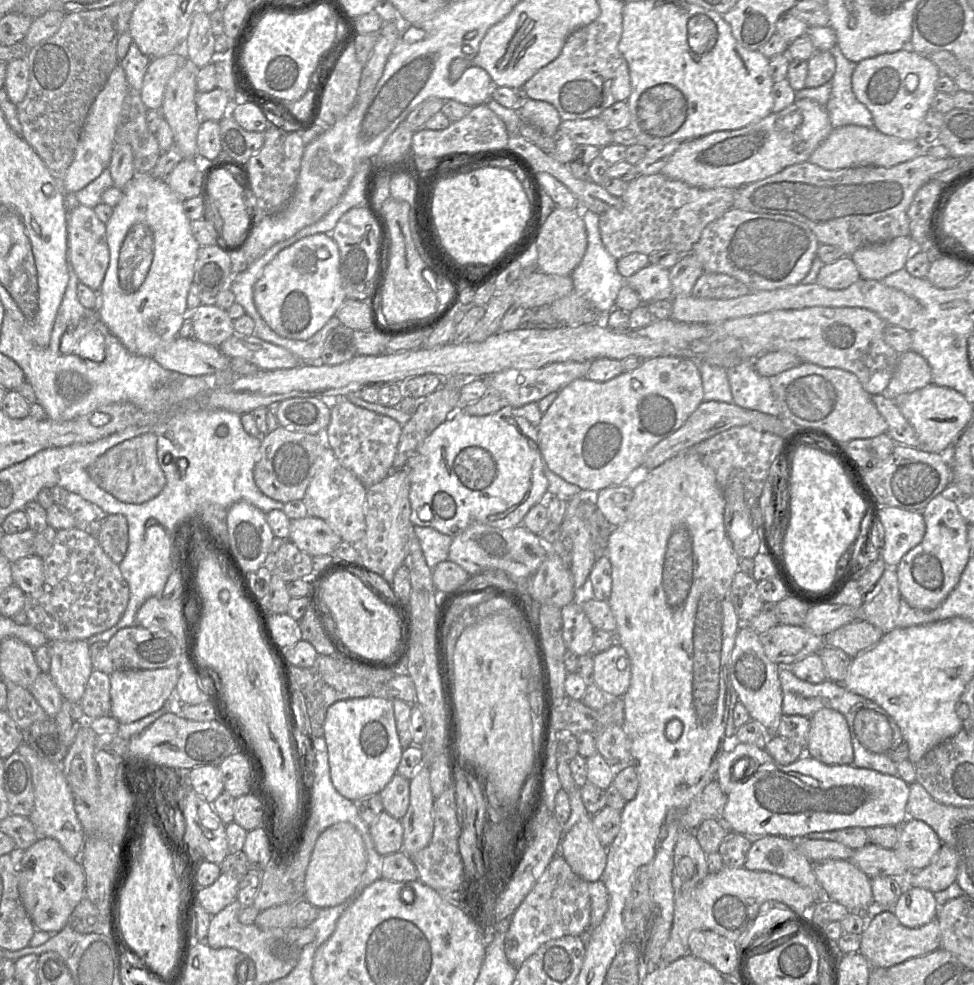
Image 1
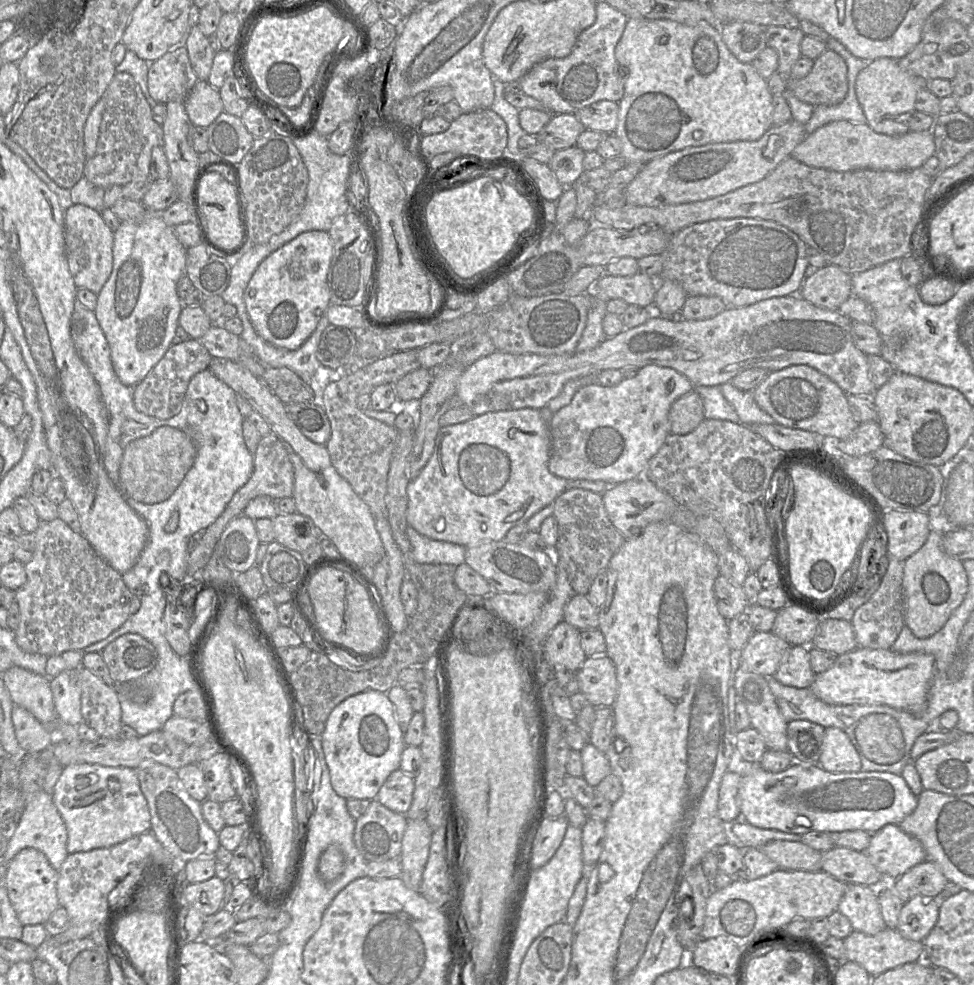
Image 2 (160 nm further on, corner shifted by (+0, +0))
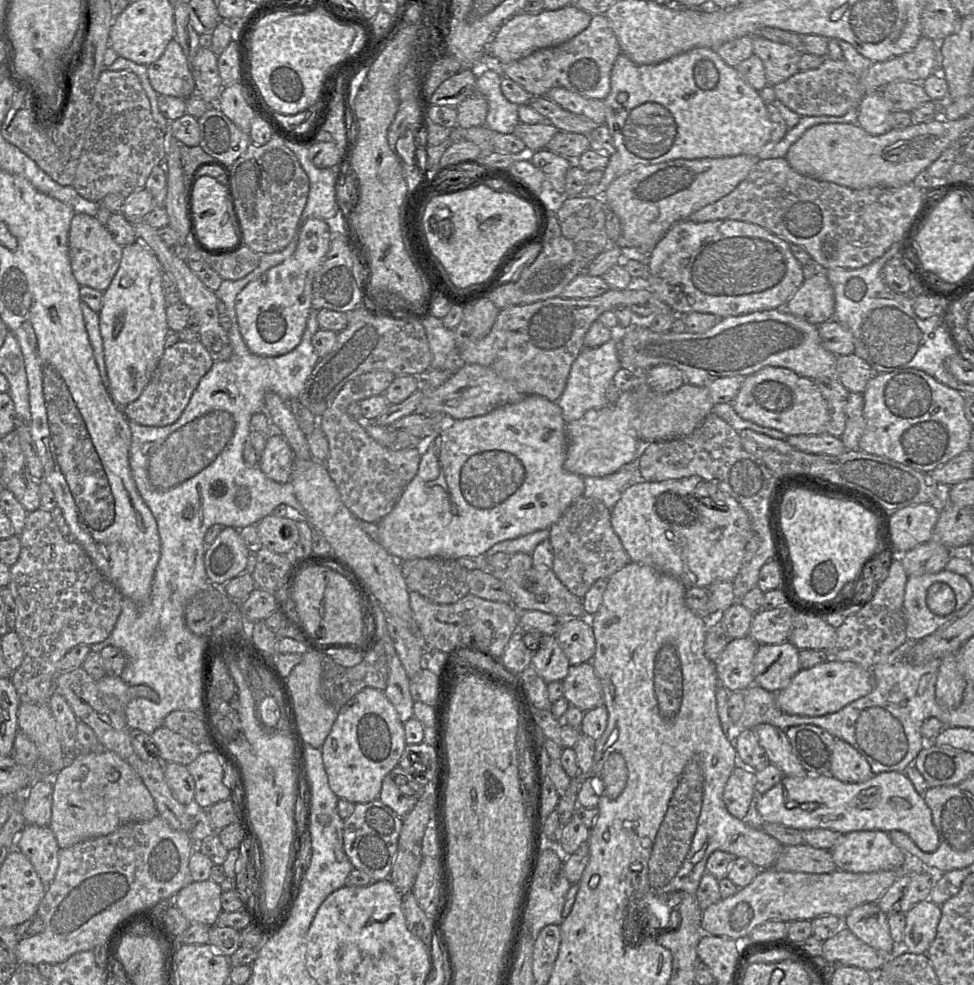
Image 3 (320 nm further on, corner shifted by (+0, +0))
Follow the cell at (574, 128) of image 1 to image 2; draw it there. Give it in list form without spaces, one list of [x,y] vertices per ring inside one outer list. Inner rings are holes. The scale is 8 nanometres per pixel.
[[[553,114],[548,124],[535,136],[555,151],[576,145],[585,126],[574,114]]]

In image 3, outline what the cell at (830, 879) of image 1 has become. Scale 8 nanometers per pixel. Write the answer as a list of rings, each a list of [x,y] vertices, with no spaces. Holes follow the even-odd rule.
[[[868,902],[852,909],[843,918],[843,925],[874,949],[896,953],[898,945],[890,936],[887,917],[876,903]]]

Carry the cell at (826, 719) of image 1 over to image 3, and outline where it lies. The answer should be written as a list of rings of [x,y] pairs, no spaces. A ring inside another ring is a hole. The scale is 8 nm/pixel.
[[[835,739],[830,775],[845,783],[864,782],[874,774],[867,760],[849,743]]]

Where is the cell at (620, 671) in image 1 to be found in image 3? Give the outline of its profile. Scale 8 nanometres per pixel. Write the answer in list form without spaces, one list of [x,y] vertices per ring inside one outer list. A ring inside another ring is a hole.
[[[591,662],[570,666],[562,683],[563,697],[581,711],[604,705],[601,682]]]

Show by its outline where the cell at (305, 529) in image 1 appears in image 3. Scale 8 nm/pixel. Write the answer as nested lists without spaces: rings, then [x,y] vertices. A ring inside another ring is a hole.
[[[274,514],[263,517],[256,523],[263,547],[284,555],[292,555],[299,539],[297,517],[279,517]]]

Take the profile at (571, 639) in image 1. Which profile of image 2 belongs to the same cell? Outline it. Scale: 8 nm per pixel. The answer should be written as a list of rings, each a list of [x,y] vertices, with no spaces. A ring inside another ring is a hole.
[[[564,620],[559,622],[543,643],[543,651],[546,659],[553,666],[564,666],[572,672],[576,672],[587,658],[581,647],[580,631]]]

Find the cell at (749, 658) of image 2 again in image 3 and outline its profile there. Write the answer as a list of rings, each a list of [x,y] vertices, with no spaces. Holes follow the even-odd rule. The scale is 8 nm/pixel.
[[[750,636],[730,639],[714,662],[719,685],[733,692],[746,691],[754,684],[753,658],[758,646]]]

